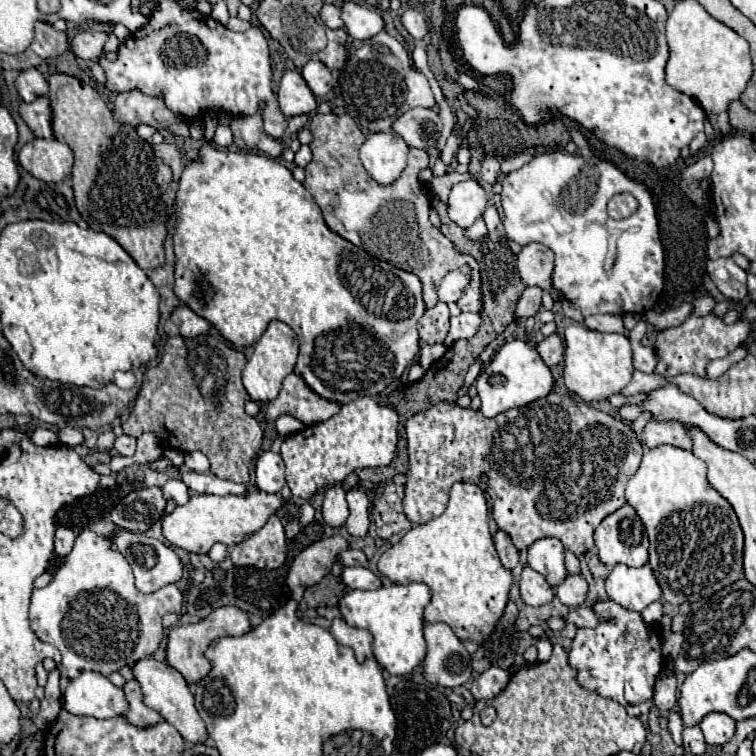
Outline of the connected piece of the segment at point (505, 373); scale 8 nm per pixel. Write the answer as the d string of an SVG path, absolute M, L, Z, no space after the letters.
M513 339L497 351L491 365L479 375L475 387L481 397L483 415L495 417L497 413L503 413L511 407L523 407L535 399L547 397L555 387L555 379L551 375L551 369L541 361L539 353L535 351L535 347L531 347L529 341Z

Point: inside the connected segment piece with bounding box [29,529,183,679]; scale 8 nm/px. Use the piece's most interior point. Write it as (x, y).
(91, 611)

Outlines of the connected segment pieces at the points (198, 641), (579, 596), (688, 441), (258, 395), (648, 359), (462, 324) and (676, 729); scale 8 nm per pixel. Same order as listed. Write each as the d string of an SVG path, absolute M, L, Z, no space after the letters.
M219 607L207 619L201 619L199 623L185 625L185 627L179 625L169 631L169 635L167 635L167 663L171 667L175 667L185 677L187 683L199 683L211 671L211 663L205 659L203 653L213 643L213 639L237 637L237 635L247 633L249 629L251 629L251 625L249 625L247 613L243 613L237 607Z
M569 575L557 589L555 595L567 607L579 607L587 599L587 581L583 575Z
M649 421L641 433L641 441L647 447L659 447L659 445L675 445L681 449L691 449L693 439L689 437L687 429L681 423L659 423L659 421Z
M271 321L267 331L261 335L261 339L255 343L255 351L251 355L251 359L247 361L245 369L243 369L243 385L249 393L249 397L253 401L261 401L267 403L271 399L275 399L281 391L281 383L283 379L295 369L297 363L297 355L299 355L299 343L295 339L295 333L289 325L281 323L281 321Z
M639 319L635 329L629 333L629 341L631 341L633 351L632 360L634 369L649 374L655 369L657 355L655 355L655 351L651 347L645 347L641 343L641 339L645 337L645 327L647 327L647 323L643 319Z
M461 313L459 317L451 317L451 329L447 333L445 345L453 345L459 339L469 339L477 333L481 325L481 317L479 313Z
M671 709L669 711L669 731L673 735L673 741L681 741L681 731L683 731L683 725L681 725L681 719L679 719L679 713L677 709Z

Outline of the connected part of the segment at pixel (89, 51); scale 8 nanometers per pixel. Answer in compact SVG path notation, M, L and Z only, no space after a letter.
M79 31L71 37L71 49L79 59L99 59L103 53L105 41L107 41L105 33Z

